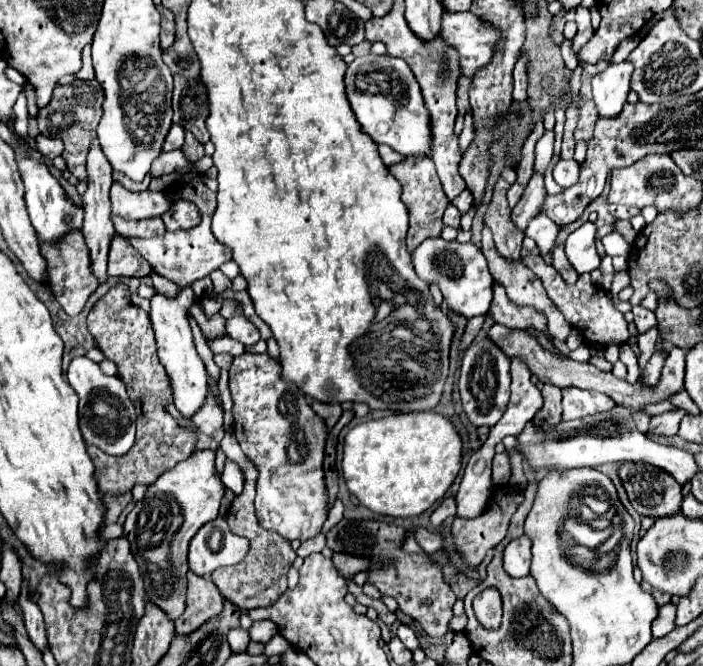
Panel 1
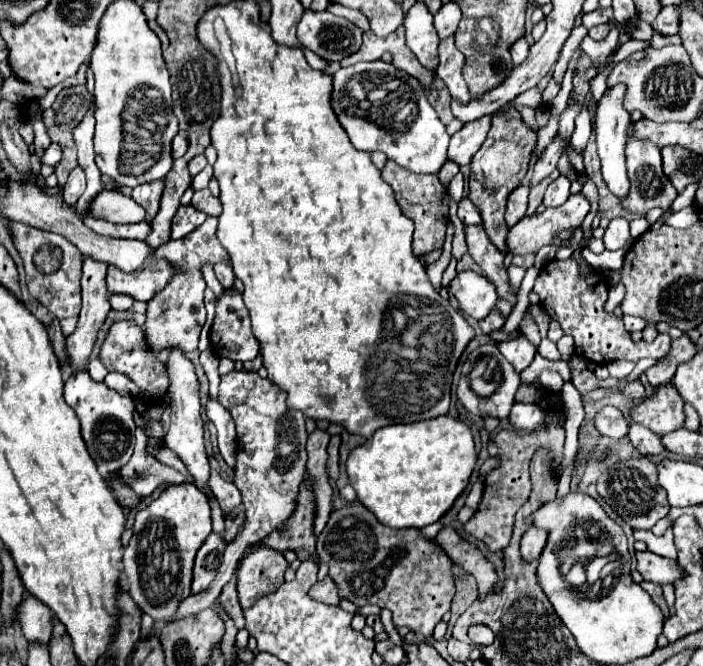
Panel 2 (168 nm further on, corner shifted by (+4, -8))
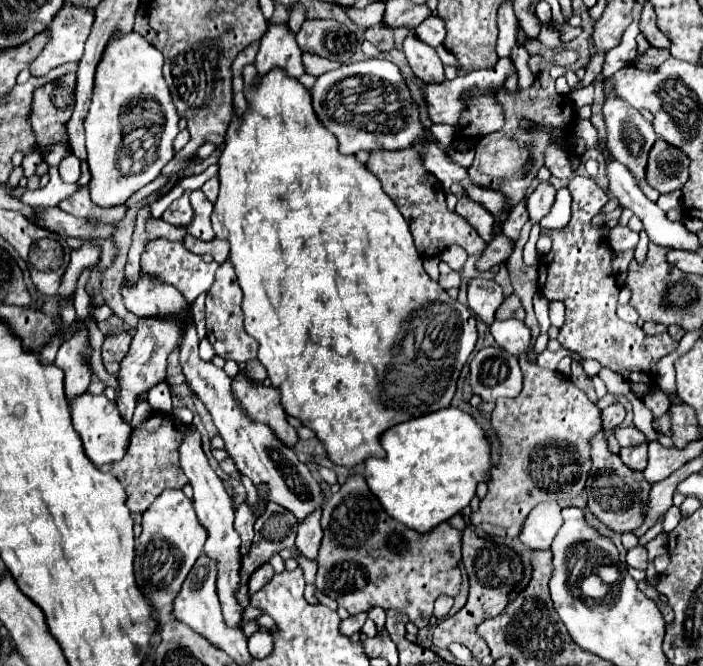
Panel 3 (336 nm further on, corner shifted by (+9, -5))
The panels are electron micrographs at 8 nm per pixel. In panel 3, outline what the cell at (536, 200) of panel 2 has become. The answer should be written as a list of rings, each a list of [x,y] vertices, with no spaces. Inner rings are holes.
[[[530,223],[524,225],[518,243],[514,245],[514,251],[508,259],[508,273],[514,285],[514,293],[520,297],[524,309],[526,309],[526,327],[532,333],[532,343],[530,347],[518,357],[522,373],[524,373],[524,389],[518,397],[512,399],[498,399],[496,401],[496,409],[492,411],[492,427],[498,431],[498,437],[502,441],[502,459],[500,465],[496,465],[492,469],[492,477],[488,483],[488,495],[484,497],[484,501],[480,503],[480,509],[476,513],[470,515],[470,521],[474,527],[486,531],[490,537],[504,541],[504,539],[512,539],[518,537],[518,533],[522,531],[524,519],[528,517],[528,513],[542,501],[560,501],[560,499],[572,499],[576,495],[582,493],[588,473],[590,473],[590,449],[588,449],[588,439],[592,435],[596,435],[596,431],[600,429],[602,421],[600,421],[600,409],[562,373],[552,371],[552,369],[542,369],[536,361],[528,359],[528,353],[534,349],[536,337],[540,335],[540,325],[536,321],[534,309],[532,309],[532,297],[538,291],[536,289],[536,267],[528,267],[522,261],[522,249],[528,241],[530,235]]]

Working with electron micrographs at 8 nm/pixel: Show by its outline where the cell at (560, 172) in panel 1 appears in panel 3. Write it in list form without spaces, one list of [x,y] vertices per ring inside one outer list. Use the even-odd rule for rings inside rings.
[[[540,183],[530,197],[526,197],[526,209],[528,209],[528,217],[530,217],[530,223],[536,225],[540,223],[540,219],[544,215],[548,215],[552,203],[554,203],[554,197],[556,197],[556,189],[550,185],[550,183]]]

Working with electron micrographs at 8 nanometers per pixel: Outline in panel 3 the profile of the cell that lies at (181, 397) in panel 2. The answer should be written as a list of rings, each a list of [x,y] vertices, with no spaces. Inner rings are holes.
[[[190,427],[190,431],[180,431],[184,445],[180,445],[180,467],[182,471],[188,475],[190,485],[194,489],[194,509],[196,509],[196,517],[200,521],[200,525],[208,531],[208,539],[204,543],[204,555],[208,559],[212,559],[216,563],[218,569],[218,581],[216,581],[216,593],[222,605],[222,614],[224,621],[228,623],[228,627],[238,627],[242,623],[242,605],[236,599],[238,587],[240,587],[240,563],[242,563],[242,555],[240,555],[240,535],[234,529],[234,507],[232,507],[232,499],[226,493],[226,487],[222,483],[222,479],[210,469],[208,459],[202,451],[202,443],[200,443],[200,433],[196,431],[196,427]]]

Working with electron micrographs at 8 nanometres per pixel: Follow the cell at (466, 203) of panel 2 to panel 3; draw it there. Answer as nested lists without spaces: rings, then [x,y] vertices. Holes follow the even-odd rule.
[[[458,199],[458,205],[456,205],[456,213],[462,215],[476,231],[478,235],[490,243],[494,239],[492,235],[492,215],[488,215],[488,211],[484,211],[484,207],[478,207],[478,203],[472,203],[472,199]]]

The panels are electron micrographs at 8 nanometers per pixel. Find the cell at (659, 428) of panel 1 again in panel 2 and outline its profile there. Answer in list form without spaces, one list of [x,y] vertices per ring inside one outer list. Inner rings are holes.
[[[631,424],[629,426],[629,440],[631,444],[643,454],[643,456],[649,456],[649,454],[661,454],[665,450],[663,442],[661,442],[661,436],[651,432],[649,428],[645,426],[637,426],[637,424]]]

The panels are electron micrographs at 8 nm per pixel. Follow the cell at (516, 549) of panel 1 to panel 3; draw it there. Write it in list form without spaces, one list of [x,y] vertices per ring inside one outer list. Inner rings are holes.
[[[540,503],[524,521],[520,539],[532,549],[550,549],[558,529],[562,527],[562,515],[558,503]]]

